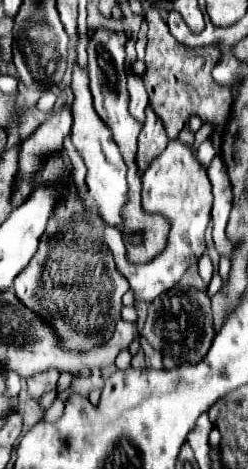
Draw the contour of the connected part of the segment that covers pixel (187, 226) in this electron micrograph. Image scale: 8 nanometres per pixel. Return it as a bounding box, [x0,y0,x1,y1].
[103,140,213,302]

